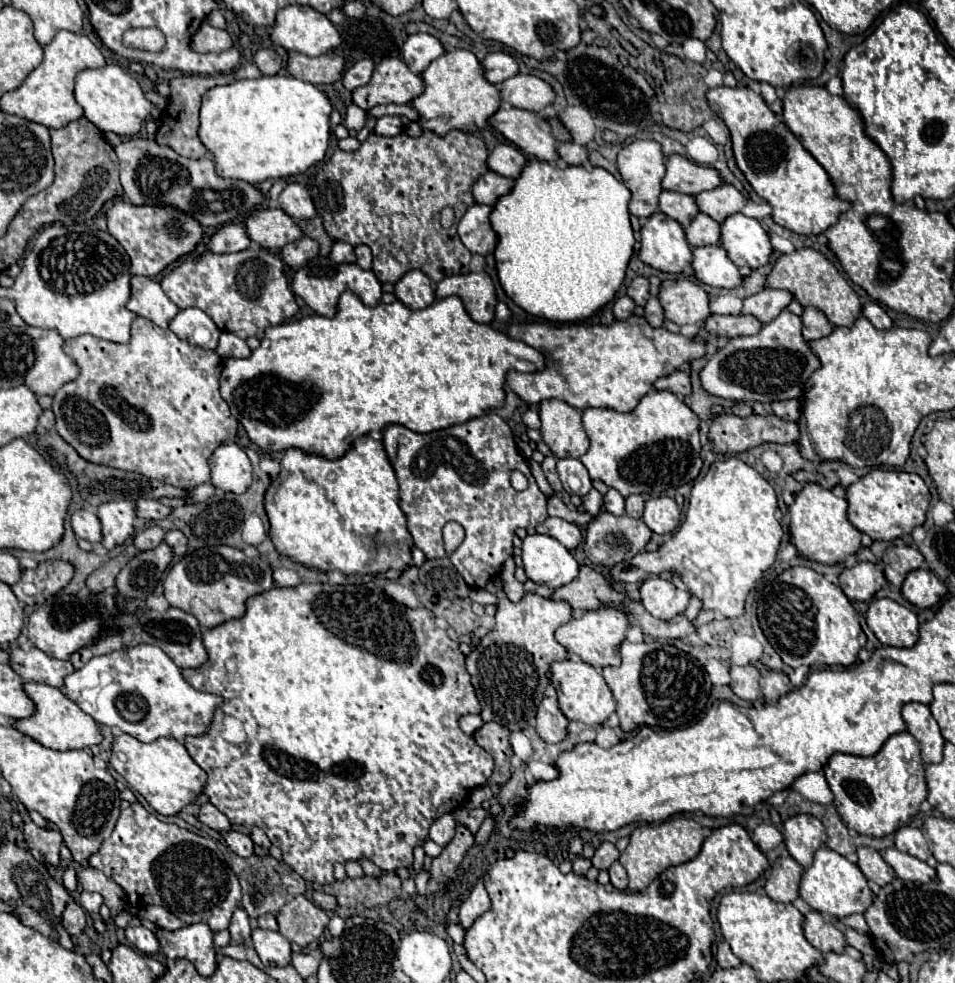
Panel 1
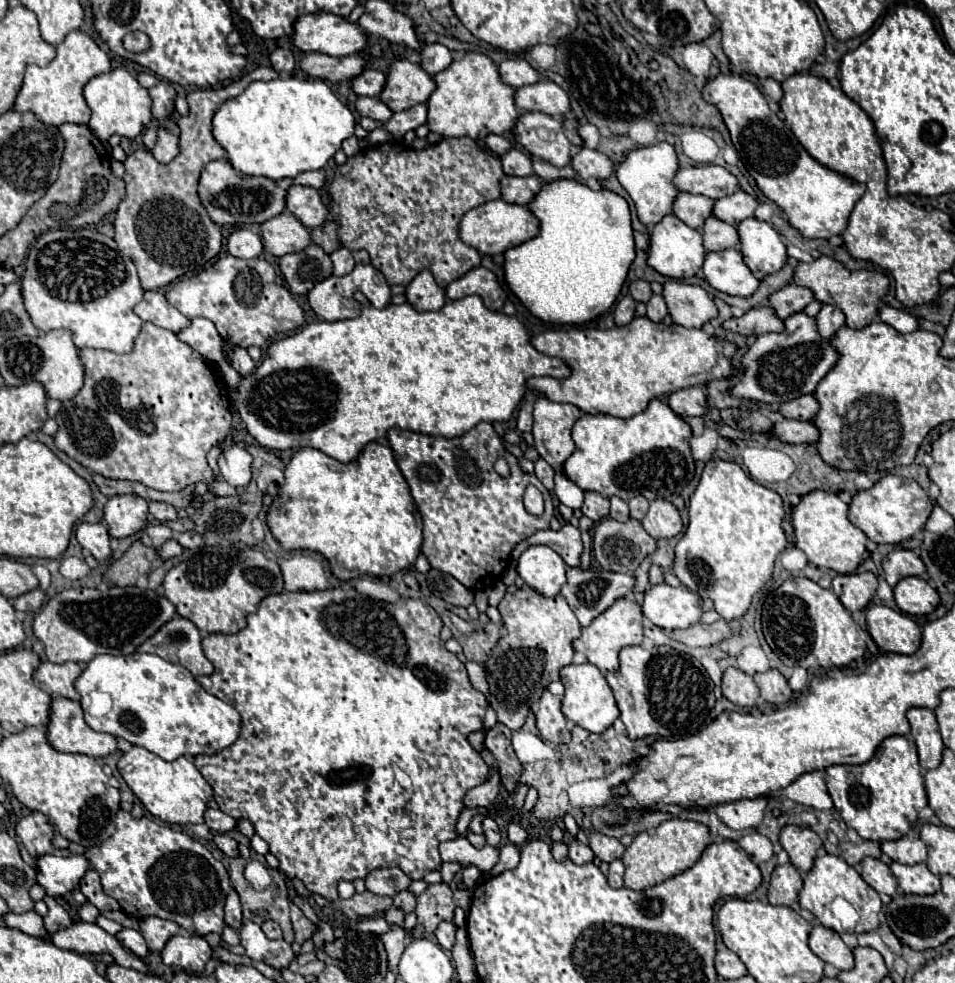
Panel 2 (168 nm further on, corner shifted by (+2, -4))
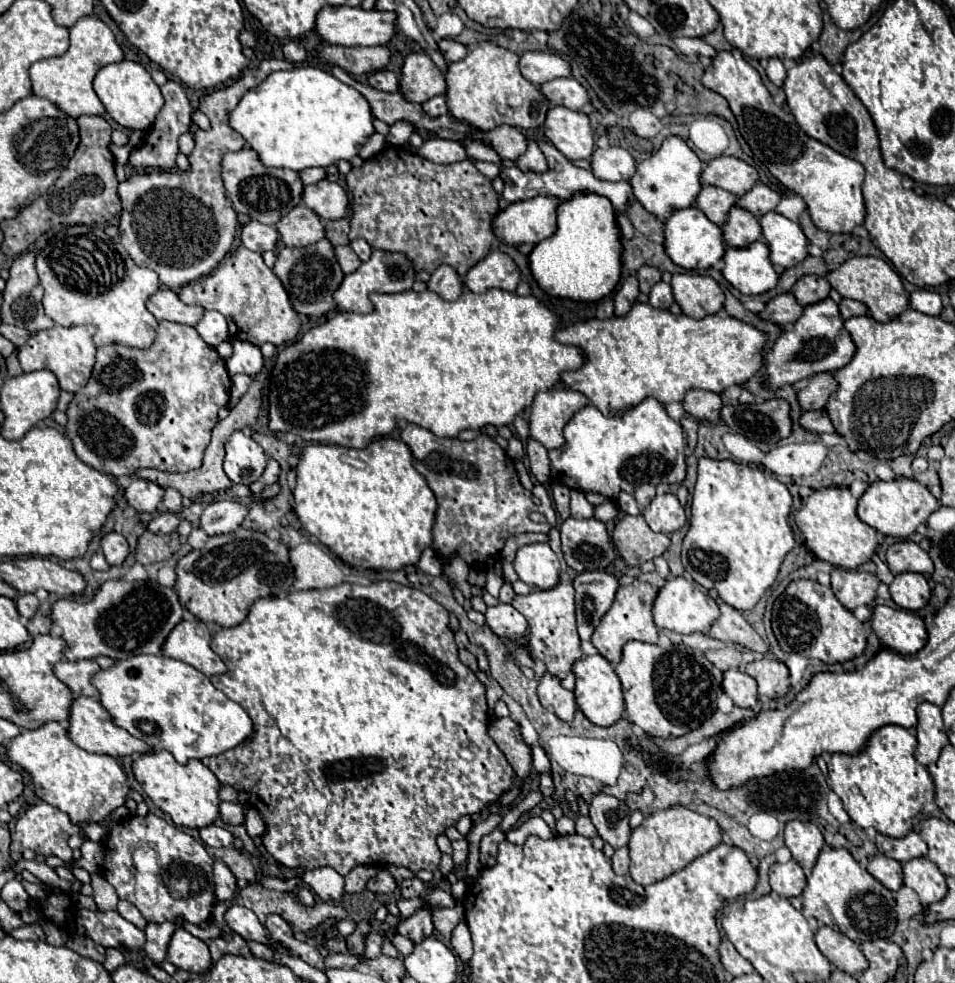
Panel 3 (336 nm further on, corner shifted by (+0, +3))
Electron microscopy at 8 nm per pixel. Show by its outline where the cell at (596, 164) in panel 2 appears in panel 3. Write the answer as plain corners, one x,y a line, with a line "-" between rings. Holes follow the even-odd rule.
623,147
595,149
589,157
591,171
605,181
629,181
635,173
635,159

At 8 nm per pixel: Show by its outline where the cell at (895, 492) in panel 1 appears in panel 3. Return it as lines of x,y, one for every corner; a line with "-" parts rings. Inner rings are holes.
897,477
893,481
875,481
867,487
867,491
861,495
859,505
857,505
857,517
873,527
875,531
883,535
893,535
893,537
909,537
915,533
919,525
923,525
933,511
937,511
939,501
929,493
927,487
923,487
915,479
907,477

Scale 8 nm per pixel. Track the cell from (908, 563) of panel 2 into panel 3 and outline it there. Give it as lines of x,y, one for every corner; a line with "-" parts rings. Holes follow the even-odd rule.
899,541
887,549
887,565
893,575
915,571
923,575
933,573
933,561
929,555
913,541

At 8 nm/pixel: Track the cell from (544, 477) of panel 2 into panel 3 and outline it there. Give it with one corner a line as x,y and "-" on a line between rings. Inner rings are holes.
529,439
527,445
525,445
525,451
529,455
529,461
531,461
531,471
535,475
535,479
543,485
551,483
551,467
549,467
549,455
547,455
547,449
537,443
535,439

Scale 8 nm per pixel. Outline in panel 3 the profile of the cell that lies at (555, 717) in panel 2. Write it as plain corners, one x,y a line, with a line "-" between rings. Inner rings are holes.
545,673
539,679
539,701
541,705
555,713
561,721
571,721
575,715
575,697
573,691
567,691
561,687
559,679
551,673

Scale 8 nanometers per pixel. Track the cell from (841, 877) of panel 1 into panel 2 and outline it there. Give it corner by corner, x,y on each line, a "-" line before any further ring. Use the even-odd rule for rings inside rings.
831,854
815,858
813,868
803,882
799,904
801,908
809,910
825,928
831,928
838,933
871,932
877,930
881,924
879,914
883,910
883,904
879,894
857,874
855,868
851,868
843,858

